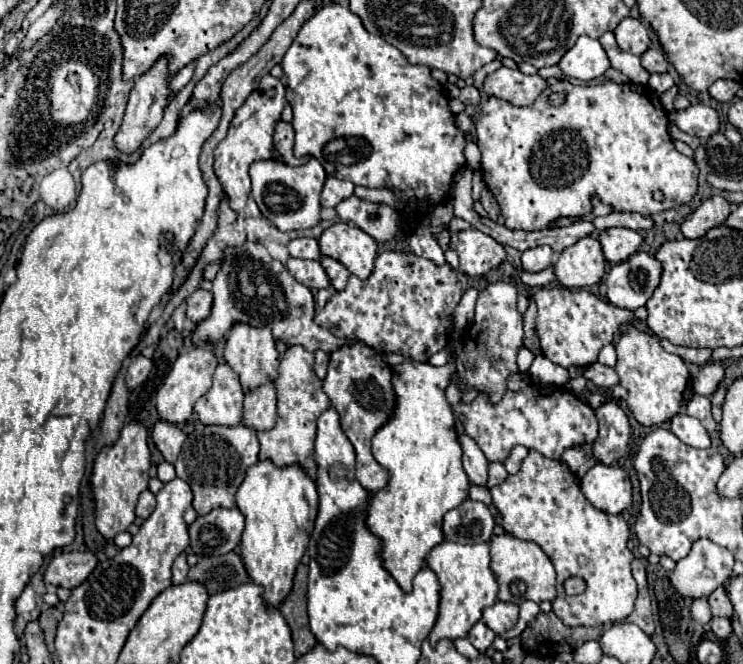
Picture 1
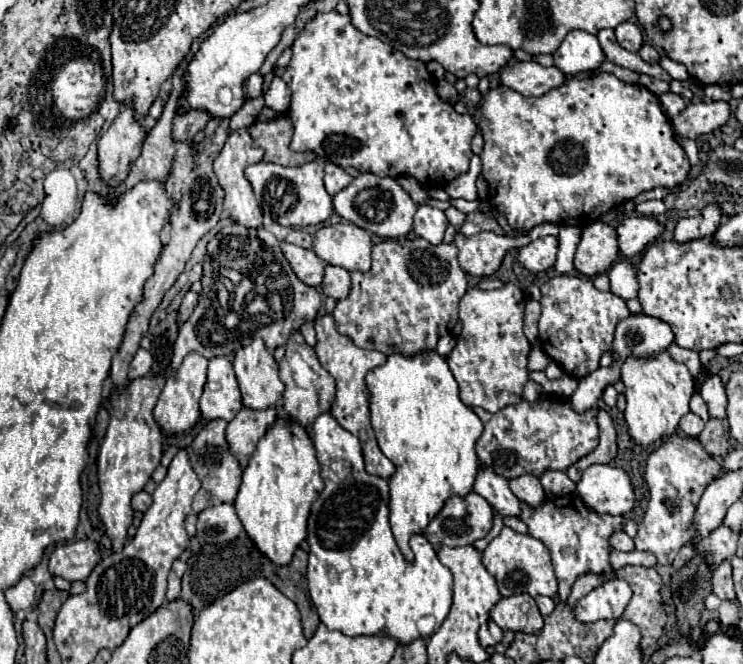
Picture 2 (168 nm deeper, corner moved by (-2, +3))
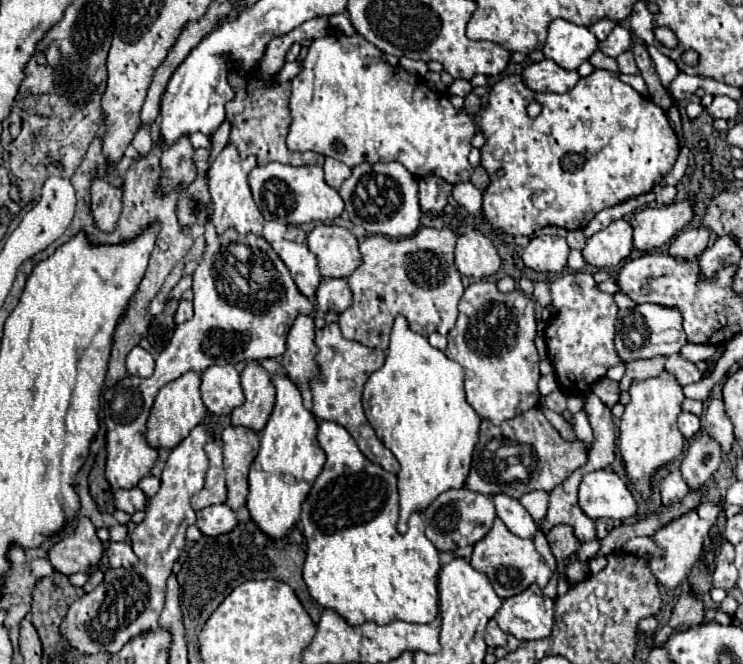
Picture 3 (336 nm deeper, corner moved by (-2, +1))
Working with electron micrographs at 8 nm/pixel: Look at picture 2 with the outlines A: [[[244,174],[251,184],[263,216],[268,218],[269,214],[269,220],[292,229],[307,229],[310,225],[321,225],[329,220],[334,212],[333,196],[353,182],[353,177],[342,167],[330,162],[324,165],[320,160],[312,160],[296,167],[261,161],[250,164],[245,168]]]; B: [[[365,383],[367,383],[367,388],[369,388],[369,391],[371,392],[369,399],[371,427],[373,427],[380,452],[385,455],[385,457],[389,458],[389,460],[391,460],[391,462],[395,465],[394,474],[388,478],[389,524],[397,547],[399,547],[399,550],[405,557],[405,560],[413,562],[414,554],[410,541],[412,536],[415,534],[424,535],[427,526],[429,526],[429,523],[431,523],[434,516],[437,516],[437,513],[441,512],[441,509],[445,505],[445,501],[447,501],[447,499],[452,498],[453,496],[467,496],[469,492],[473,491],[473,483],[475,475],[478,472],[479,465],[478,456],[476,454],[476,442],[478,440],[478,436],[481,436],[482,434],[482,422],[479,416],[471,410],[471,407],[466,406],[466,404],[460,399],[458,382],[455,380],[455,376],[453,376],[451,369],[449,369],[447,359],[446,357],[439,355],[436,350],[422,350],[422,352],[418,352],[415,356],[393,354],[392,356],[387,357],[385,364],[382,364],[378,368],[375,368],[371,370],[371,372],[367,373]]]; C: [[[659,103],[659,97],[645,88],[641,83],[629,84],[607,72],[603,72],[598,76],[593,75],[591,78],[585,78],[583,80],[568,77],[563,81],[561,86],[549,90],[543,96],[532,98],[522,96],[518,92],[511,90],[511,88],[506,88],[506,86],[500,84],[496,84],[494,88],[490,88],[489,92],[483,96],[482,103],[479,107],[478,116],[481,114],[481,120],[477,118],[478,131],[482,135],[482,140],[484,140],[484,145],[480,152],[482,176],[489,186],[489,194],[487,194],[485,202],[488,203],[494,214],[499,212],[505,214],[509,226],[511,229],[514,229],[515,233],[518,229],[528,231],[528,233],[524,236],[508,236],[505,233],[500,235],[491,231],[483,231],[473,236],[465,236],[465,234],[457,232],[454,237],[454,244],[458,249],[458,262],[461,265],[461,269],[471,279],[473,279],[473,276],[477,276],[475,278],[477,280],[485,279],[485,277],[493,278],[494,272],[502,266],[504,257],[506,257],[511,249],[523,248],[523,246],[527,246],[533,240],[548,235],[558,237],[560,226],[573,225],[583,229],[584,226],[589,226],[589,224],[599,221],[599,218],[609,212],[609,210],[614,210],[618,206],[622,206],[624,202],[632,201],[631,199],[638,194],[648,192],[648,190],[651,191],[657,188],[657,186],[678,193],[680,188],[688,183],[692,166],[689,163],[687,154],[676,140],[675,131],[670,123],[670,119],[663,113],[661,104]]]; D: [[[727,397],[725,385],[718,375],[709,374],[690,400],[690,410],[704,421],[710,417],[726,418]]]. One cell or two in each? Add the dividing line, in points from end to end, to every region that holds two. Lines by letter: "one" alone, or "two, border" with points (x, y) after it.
A: two, border (324, 165), (323, 185), (332, 197)
B: one
C: two, border (559, 226), (556, 223), (544, 222), (534, 225), (528, 231)
D: two, border (697, 391), (707, 406), (710, 416)

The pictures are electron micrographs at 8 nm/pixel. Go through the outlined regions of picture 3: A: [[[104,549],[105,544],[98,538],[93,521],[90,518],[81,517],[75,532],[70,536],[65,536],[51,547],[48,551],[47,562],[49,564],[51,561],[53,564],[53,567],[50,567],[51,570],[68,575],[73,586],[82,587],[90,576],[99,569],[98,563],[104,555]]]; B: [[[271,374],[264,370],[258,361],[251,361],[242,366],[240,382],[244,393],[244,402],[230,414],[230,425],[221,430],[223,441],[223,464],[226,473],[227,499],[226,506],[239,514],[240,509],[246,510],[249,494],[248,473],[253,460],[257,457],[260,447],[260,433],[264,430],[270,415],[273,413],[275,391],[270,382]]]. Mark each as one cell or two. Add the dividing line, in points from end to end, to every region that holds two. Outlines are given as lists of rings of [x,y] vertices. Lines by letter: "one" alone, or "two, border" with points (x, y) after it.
A: two, border (97, 565), (91, 564), (83, 571), (76, 571), (68, 575)
B: two, border (230, 425), (247, 427), (259, 433)

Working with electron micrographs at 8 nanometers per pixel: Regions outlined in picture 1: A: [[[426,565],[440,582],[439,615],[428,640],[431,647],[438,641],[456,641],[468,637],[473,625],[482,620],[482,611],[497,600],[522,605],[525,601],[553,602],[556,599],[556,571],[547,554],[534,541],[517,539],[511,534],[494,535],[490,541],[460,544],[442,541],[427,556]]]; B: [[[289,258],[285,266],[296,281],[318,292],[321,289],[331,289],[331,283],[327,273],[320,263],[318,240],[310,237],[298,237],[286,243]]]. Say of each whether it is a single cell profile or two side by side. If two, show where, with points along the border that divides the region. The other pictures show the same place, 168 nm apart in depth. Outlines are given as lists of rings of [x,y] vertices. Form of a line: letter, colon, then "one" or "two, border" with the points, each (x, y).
A: two, border (488, 542), (490, 556), (488, 566), (496, 580), (498, 599)
B: two, border (290, 256), (305, 258), (319, 260)

